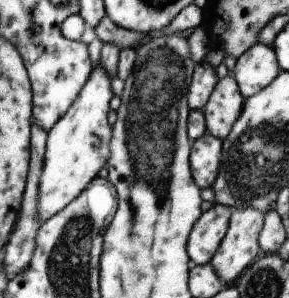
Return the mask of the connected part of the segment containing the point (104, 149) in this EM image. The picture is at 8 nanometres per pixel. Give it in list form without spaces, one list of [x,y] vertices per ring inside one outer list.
[[[100,64],[92,67],[90,78],[83,85],[78,99],[72,107],[53,125],[47,133],[46,151],[44,154],[43,168],[39,183],[39,216],[40,221],[45,222],[54,214],[63,210],[74,198],[84,191],[84,188],[105,168],[110,155],[110,142],[112,139],[112,126],[107,121],[109,116],[109,101],[113,98],[111,91],[112,76]]]

